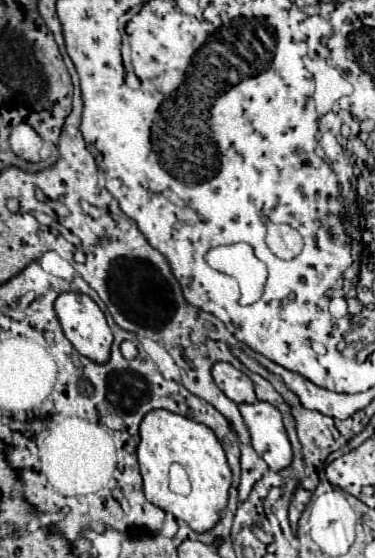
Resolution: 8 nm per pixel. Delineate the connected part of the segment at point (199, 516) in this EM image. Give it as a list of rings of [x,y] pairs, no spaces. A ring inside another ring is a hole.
[[[151,410],[143,418],[139,432],[141,442],[137,448],[137,458],[145,482],[147,500],[165,512],[171,512],[177,520],[185,522],[195,532],[211,530],[219,522],[221,510],[227,506],[227,494],[233,480],[223,446],[219,444],[213,430],[205,424],[193,422],[167,410]],[[175,462],[187,468],[191,480],[191,492],[187,496],[179,496],[169,490],[169,466]]]

